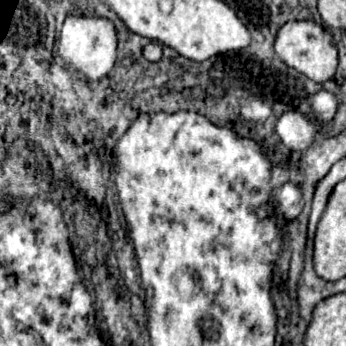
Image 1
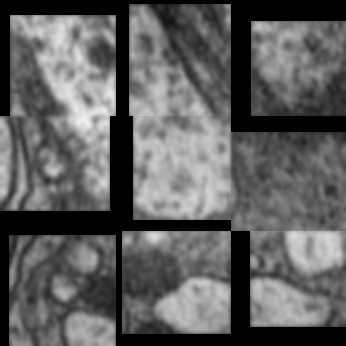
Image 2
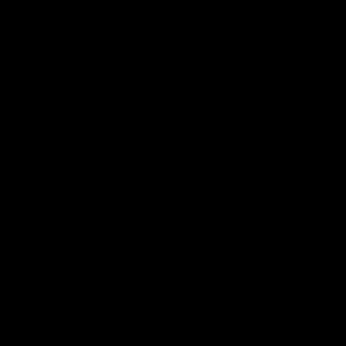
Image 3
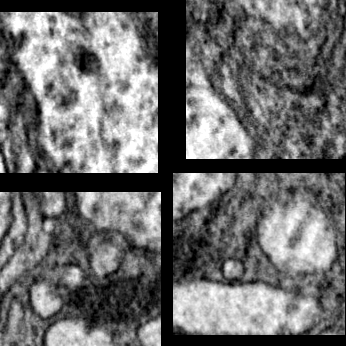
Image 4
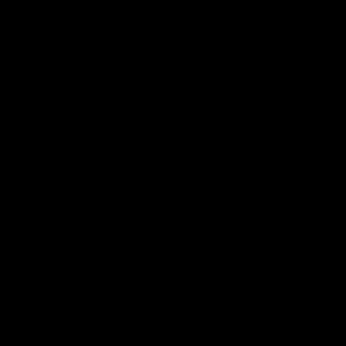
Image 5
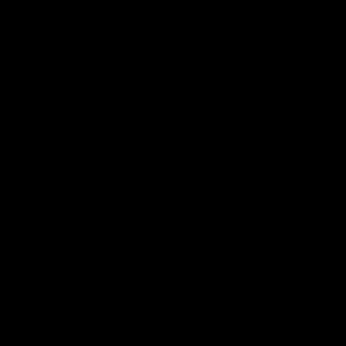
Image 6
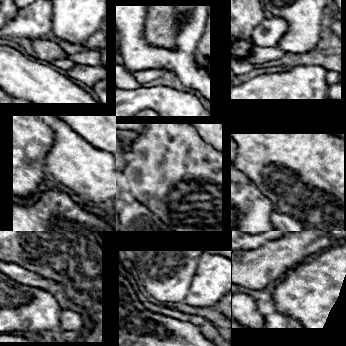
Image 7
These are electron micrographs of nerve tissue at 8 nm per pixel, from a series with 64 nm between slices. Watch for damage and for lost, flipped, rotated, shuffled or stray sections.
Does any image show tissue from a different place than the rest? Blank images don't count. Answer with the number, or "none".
7

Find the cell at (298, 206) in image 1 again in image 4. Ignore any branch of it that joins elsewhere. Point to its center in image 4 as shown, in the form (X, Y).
(50, 197)

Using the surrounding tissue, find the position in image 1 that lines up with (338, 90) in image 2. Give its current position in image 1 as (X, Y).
(2, 225)

